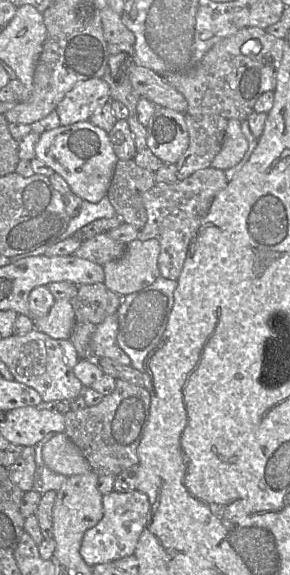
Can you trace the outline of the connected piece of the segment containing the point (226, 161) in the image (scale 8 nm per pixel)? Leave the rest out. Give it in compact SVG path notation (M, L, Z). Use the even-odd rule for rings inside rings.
M228 119L221 150L212 161L211 167L224 171L242 160L248 149L248 142L243 135L241 122L237 119Z

